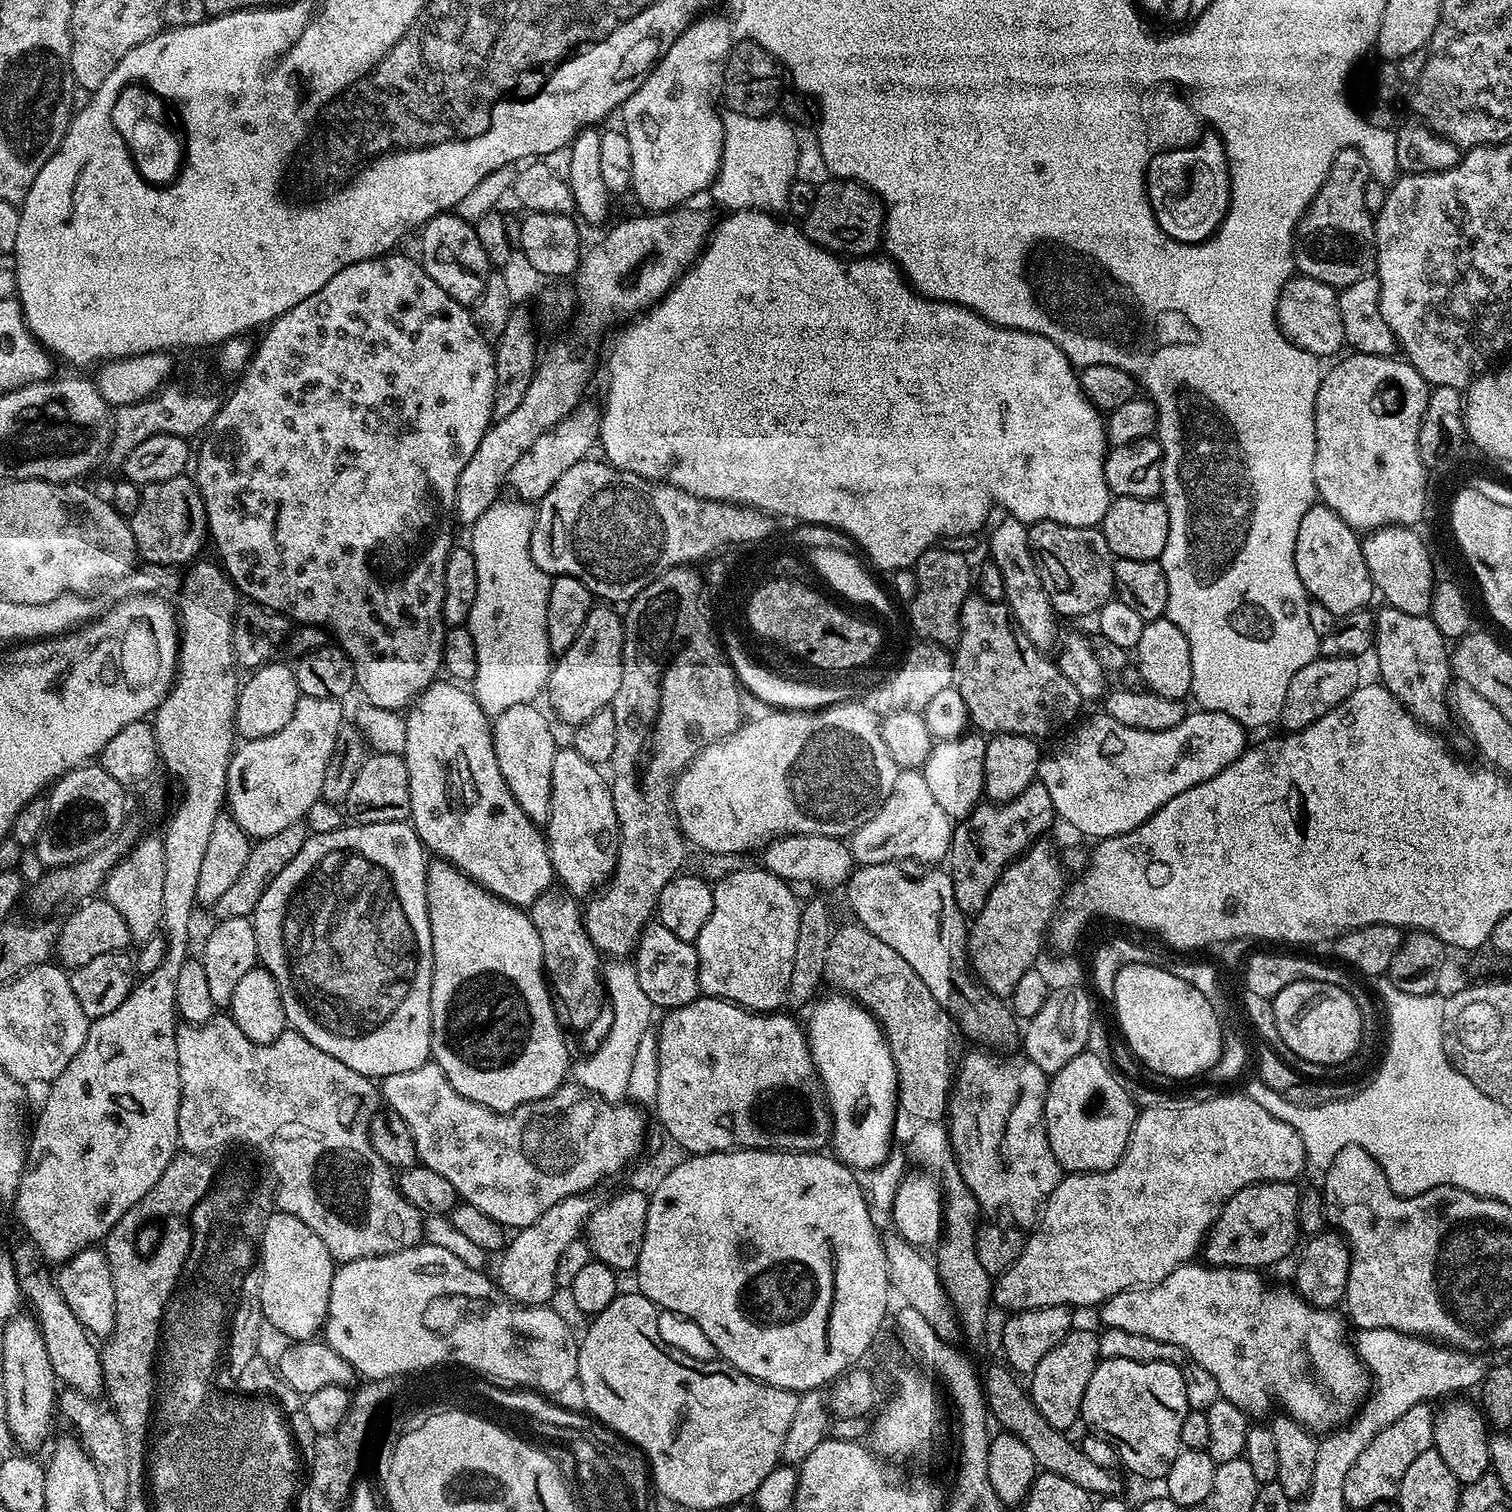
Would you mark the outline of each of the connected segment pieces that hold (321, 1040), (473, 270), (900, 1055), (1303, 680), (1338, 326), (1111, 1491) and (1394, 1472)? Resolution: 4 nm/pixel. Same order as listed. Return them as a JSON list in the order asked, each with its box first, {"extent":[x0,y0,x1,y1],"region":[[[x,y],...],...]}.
[{"extent":[250,820,432,1078],"region":[[[403,820],[377,824],[356,822],[351,826],[339,828],[330,834],[309,835],[306,846],[302,846],[302,850],[298,850],[298,854],[290,858],[290,866],[286,866],[286,870],[282,870],[282,874],[278,874],[278,878],[274,878],[270,886],[266,886],[266,894],[262,894],[262,902],[258,902],[256,911],[252,913],[250,919],[258,942],[259,963],[271,974],[274,982],[278,982],[278,990],[284,1003],[284,1013],[291,1031],[302,1034],[306,1042],[314,1042],[318,1050],[326,1050],[330,1058],[338,1058],[338,1062],[346,1062],[350,1070],[358,1070],[358,1074],[363,1076],[383,1078],[416,1068],[430,1056],[428,1003],[432,989],[430,973],[432,939],[426,902],[426,878],[430,860],[425,854],[426,849],[420,840],[420,835],[416,833],[411,823]]]},{"extent":[418,211,493,306],"region":[[[455,211],[440,212],[419,229],[420,256],[418,263],[454,298],[454,302],[472,306],[483,292],[485,277],[493,271],[493,266],[486,258],[486,250],[482,250],[482,242],[478,242],[475,223],[463,220]]]},{"extent":[824,922,962,1118],"region":[[[855,922],[844,924],[833,931],[830,938],[830,950],[826,950],[826,966],[824,967],[824,980],[832,983],[833,989],[847,994],[864,1008],[867,1008],[881,1025],[886,1029],[890,1054],[894,1058],[896,1067],[896,1091],[898,1104],[901,1109],[916,1112],[920,1116],[932,1118],[935,1112],[947,1113],[948,1101],[954,1091],[954,1081],[958,1075],[958,1057],[962,1048],[956,1045],[955,1036],[958,1036],[956,1021],[952,1019],[942,1006],[938,1006],[934,994],[926,990],[926,982],[914,974],[910,962],[898,954],[882,938],[874,938],[870,930]]]},{"extent":[1278,656,1362,733],"region":[[[1321,656],[1309,661],[1298,674],[1294,674],[1286,686],[1286,698],[1282,702],[1282,714],[1278,721],[1285,733],[1301,732],[1306,726],[1334,710],[1362,683],[1360,668],[1350,656]]]},{"extent":[1276,275,1346,358],"region":[[[1293,275],[1288,285],[1282,289],[1276,307],[1276,323],[1290,342],[1318,358],[1335,357],[1335,352],[1340,347],[1343,349],[1346,344],[1337,289],[1309,276]]]},{"extent":[983,1368,1124,1496],"region":[[[990,1368],[984,1372],[983,1390],[986,1395],[986,1405],[993,1419],[1003,1431],[1021,1438],[1030,1449],[1039,1469],[1058,1474],[1070,1479],[1076,1486],[1081,1486],[1092,1496],[1118,1496],[1123,1493],[1124,1482],[1086,1453],[1076,1448],[1059,1429],[1056,1429],[1042,1417],[1041,1412],[1033,1406],[1029,1393],[1016,1382],[1017,1377],[1007,1368]]]},{"extent":[1342,1402,1436,1510],"region":[[[1428,1402],[1410,1406],[1410,1410],[1406,1410],[1398,1422],[1386,1426],[1386,1430],[1379,1432],[1374,1442],[1370,1442],[1366,1450],[1354,1458],[1354,1466],[1350,1466],[1342,1486],[1344,1502],[1349,1509],[1367,1510],[1370,1506],[1392,1502],[1399,1497],[1400,1483],[1407,1468],[1413,1464],[1414,1458],[1418,1458],[1418,1454],[1433,1447],[1432,1431],[1436,1417],[1432,1407]]]}]

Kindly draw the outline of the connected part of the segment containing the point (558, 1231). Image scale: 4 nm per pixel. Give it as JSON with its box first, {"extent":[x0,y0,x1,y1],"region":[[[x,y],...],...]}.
{"extent":[495,1194,594,1305],"region":[[[588,1194],[562,1198],[562,1202],[550,1206],[550,1210],[546,1210],[546,1214],[538,1218],[538,1222],[530,1222],[530,1226],[519,1229],[513,1235],[516,1237],[507,1241],[506,1247],[499,1253],[500,1269],[496,1272],[497,1277],[495,1276],[504,1295],[517,1304],[547,1305],[551,1301],[548,1299],[558,1291],[558,1261],[566,1251],[566,1246],[570,1246],[570,1242],[581,1239],[594,1207],[592,1198]]]}

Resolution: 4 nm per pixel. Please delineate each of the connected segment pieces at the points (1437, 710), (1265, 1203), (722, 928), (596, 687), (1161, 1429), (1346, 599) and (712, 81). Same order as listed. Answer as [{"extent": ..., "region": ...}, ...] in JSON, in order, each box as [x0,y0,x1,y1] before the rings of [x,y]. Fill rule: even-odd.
[{"extent":[1374,606,1450,730],"region":[[[1387,606],[1381,609],[1374,616],[1374,653],[1380,667],[1379,679],[1411,716],[1433,730],[1443,729],[1448,716],[1450,720],[1450,648],[1446,637],[1434,626],[1431,615],[1406,614],[1406,610]]]},{"extent":[1202,1180,1301,1270],"region":[[[1270,1180],[1263,1184],[1251,1184],[1238,1190],[1224,1204],[1219,1218],[1212,1223],[1212,1229],[1202,1245],[1203,1263],[1213,1268],[1251,1268],[1265,1270],[1271,1264],[1284,1260],[1297,1247],[1296,1236],[1300,1232],[1299,1204],[1301,1189],[1296,1189],[1295,1183],[1287,1180]]]},{"extent":[694,866,801,1006],"region":[[[763,866],[757,868],[740,868],[737,872],[732,872],[729,876],[724,876],[720,881],[715,881],[712,897],[714,906],[710,910],[710,918],[706,918],[706,926],[698,934],[694,941],[696,955],[700,957],[700,991],[709,996],[715,996],[721,1000],[730,1000],[737,1004],[740,1000],[745,1000],[748,1006],[764,1006],[772,1000],[772,984],[777,984],[780,990],[787,989],[790,982],[790,970],[794,966],[794,945],[798,943],[798,922],[800,921],[801,901],[796,901],[796,896],[792,893],[793,885],[784,880],[781,876],[776,876]]]},{"extent":[546,606,620,726],"region":[[[593,606],[578,638],[555,657],[552,673],[548,675],[546,697],[552,707],[551,715],[556,715],[564,724],[575,726],[586,722],[586,718],[594,718],[598,710],[609,707],[620,685],[618,652],[620,628],[614,611],[609,606]]]},{"extent":[1080,1358,1190,1478],"region":[[[1114,1358],[1113,1360],[1101,1359],[1097,1364],[1094,1374],[1090,1374],[1090,1382],[1086,1385],[1086,1394],[1082,1394],[1082,1406],[1080,1407],[1080,1420],[1088,1423],[1094,1431],[1100,1436],[1105,1436],[1110,1443],[1116,1447],[1116,1452],[1120,1455],[1122,1463],[1128,1467],[1127,1471],[1134,1475],[1144,1475],[1146,1478],[1165,1477],[1170,1470],[1170,1466],[1174,1462],[1174,1458],[1182,1451],[1180,1447],[1180,1439],[1182,1438],[1182,1418],[1186,1418],[1186,1414],[1190,1411],[1188,1407],[1188,1381],[1185,1373],[1182,1371],[1181,1365],[1171,1364],[1165,1360],[1151,1360],[1150,1362],[1138,1362],[1130,1358]]]},{"extent":[1292,502,1374,617],"region":[[[1322,502],[1313,504],[1306,514],[1302,514],[1292,557],[1298,578],[1309,597],[1326,606],[1335,617],[1349,616],[1351,612],[1369,607],[1374,589],[1366,558],[1362,554],[1361,537],[1357,529],[1350,527],[1338,513]]]},{"extent":[622,14,734,214],"region":[[[705,14],[696,19],[652,67],[642,86],[638,86],[638,90],[634,90],[634,94],[630,94],[628,101],[622,105],[622,113],[629,120],[623,131],[626,138],[632,141],[630,192],[644,207],[641,209],[652,214],[687,205],[691,196],[698,195],[703,188],[704,191],[711,189],[719,174],[723,160],[724,128],[718,101],[724,91],[724,69],[733,55],[734,28],[729,21],[727,24],[722,17],[712,15]]]}]

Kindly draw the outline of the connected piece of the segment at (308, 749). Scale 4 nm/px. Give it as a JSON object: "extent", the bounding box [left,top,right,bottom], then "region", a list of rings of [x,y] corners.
{"extent":[226,696,346,838],"region":[[[301,696],[298,706],[294,706],[294,715],[290,717],[290,722],[286,722],[286,726],[282,726],[278,734],[245,740],[233,751],[226,778],[226,812],[247,836],[259,838],[278,834],[278,830],[286,830],[286,826],[299,824],[307,817],[310,806],[321,799],[326,766],[334,754],[341,725],[346,720],[344,706],[339,700]]]}

